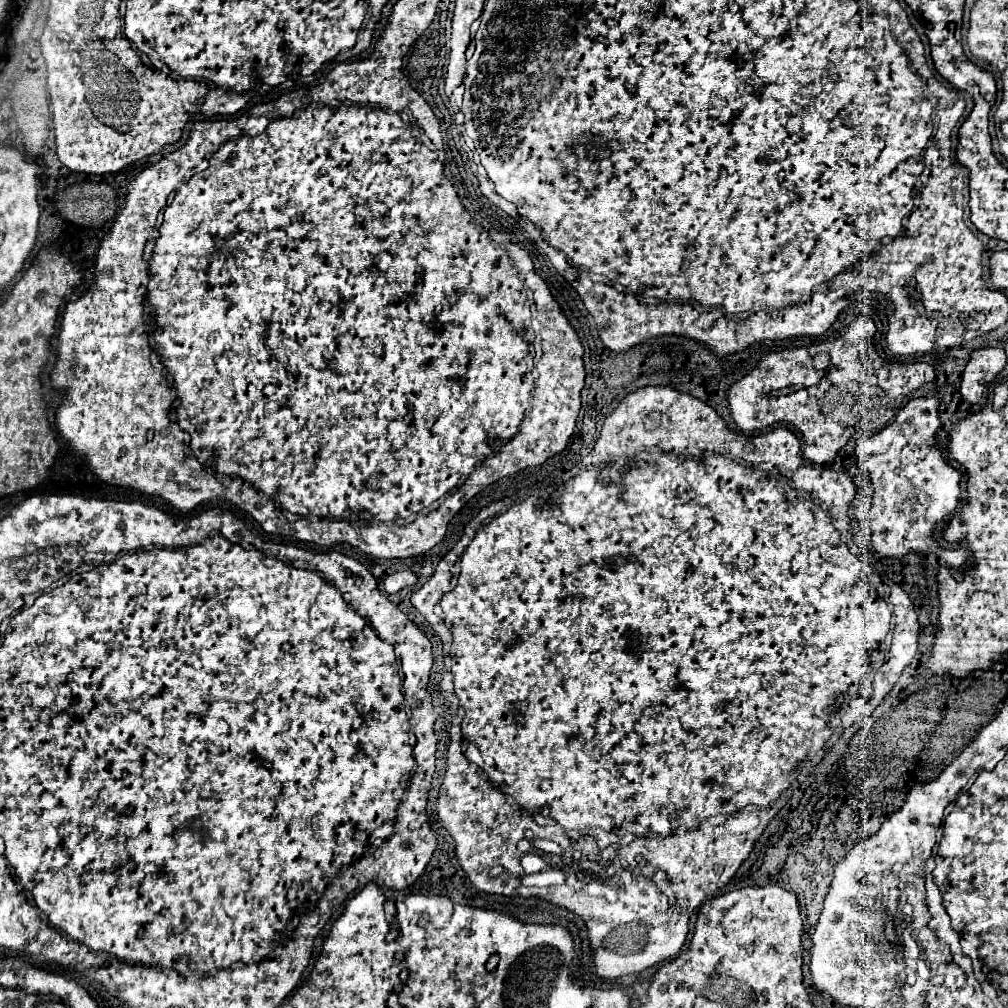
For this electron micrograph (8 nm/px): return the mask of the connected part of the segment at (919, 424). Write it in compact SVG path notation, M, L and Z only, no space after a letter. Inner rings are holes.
M912 398L900 412L896 414L894 422L882 428L878 434L872 438L862 438L858 440L856 452L860 460L860 468L868 474L874 486L874 496L872 496L872 508L868 512L870 516L870 530L872 530L872 546L880 556L892 556L892 558L904 558L910 552L922 554L922 556L936 556L950 568L960 568L966 564L970 552L964 548L942 548L936 538L936 528L944 522L950 520L958 506L960 506L960 482L962 482L962 472L952 468L944 456L942 448L938 446L936 432L940 430L940 418L938 418L938 400L934 398Z

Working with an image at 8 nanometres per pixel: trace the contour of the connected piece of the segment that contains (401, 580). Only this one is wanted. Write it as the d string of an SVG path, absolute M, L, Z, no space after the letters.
M402 570L402 572L394 572L394 574L386 576L386 580L384 580L384 590L386 590L388 594L392 594L392 592L398 592L398 590L402 590L402 588L410 588L410 586L414 586L414 584L416 584L416 576L414 576L410 570Z

